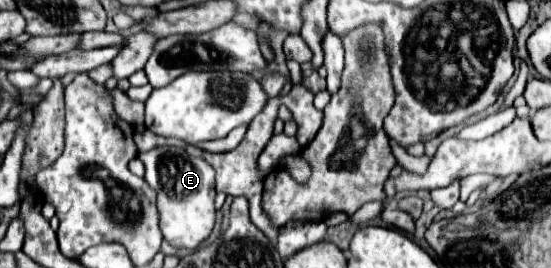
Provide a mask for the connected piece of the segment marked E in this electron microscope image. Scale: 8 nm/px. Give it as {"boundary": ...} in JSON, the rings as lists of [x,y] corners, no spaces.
{"boundary":[[[154,147],[146,153],[138,153],[138,159],[146,167],[146,183],[158,193],[160,229],[164,239],[178,249],[196,249],[210,235],[216,219],[214,169],[204,159],[192,159],[180,147]]]}

